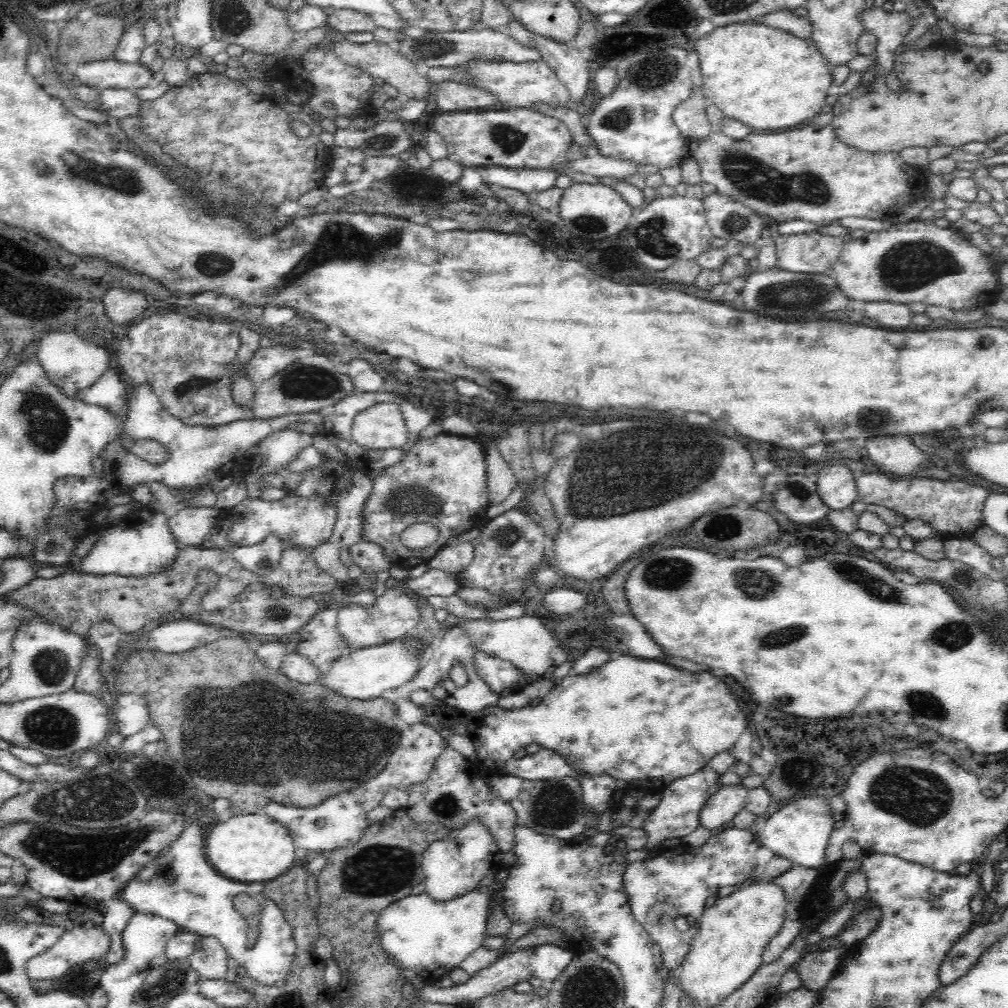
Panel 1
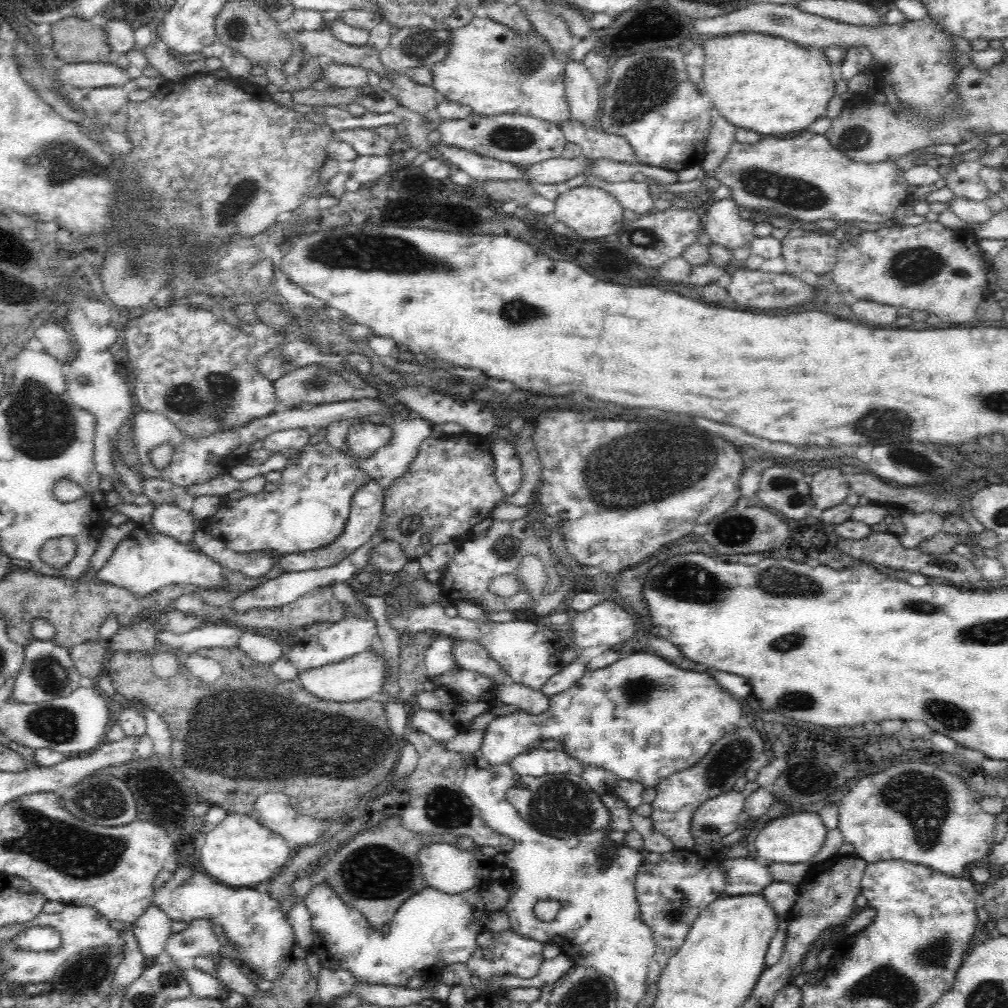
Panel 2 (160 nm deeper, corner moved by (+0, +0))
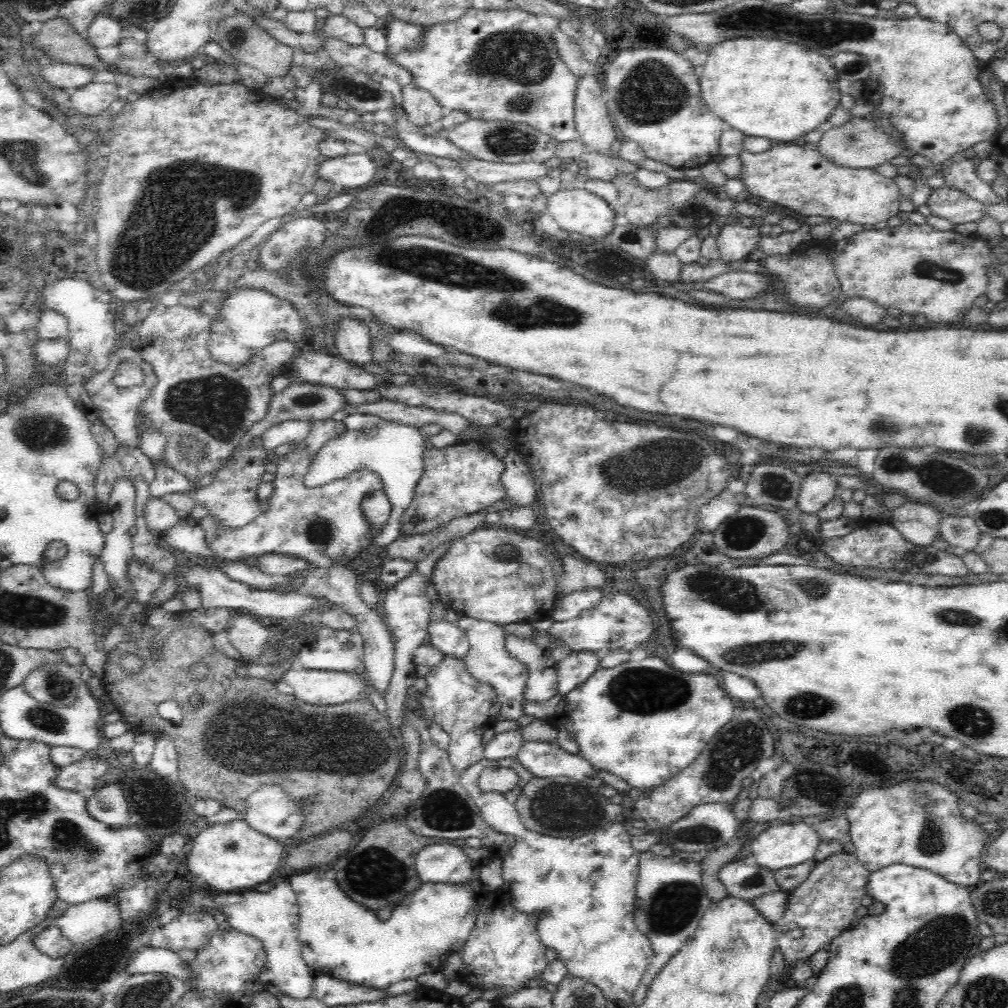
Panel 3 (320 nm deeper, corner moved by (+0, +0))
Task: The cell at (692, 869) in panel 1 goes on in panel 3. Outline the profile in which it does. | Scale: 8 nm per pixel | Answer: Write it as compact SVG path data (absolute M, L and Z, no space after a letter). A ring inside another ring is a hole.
M651 851L638 854L634 923L636 929L648 937L653 956L646 972L641 976L638 988L633 992L634 1005L642 1004L652 981L691 940L706 909L711 905L712 901L702 885L702 871L700 865L688 860L686 856L664 858Z

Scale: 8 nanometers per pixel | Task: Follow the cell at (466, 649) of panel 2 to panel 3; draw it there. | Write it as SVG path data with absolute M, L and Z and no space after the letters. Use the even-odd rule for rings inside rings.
M445 618L430 620L426 636L432 646L448 656L462 659L468 652L468 639L456 623L447 621Z

